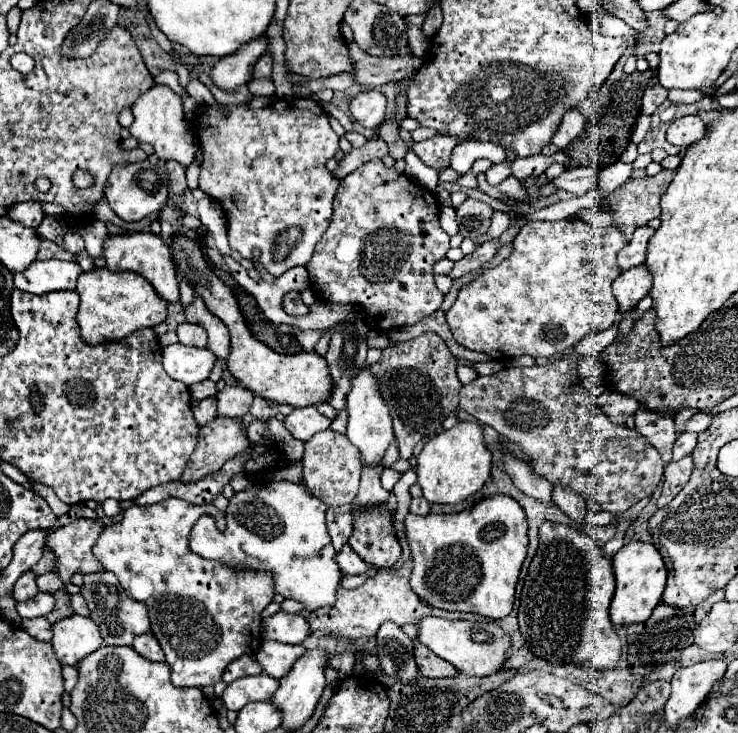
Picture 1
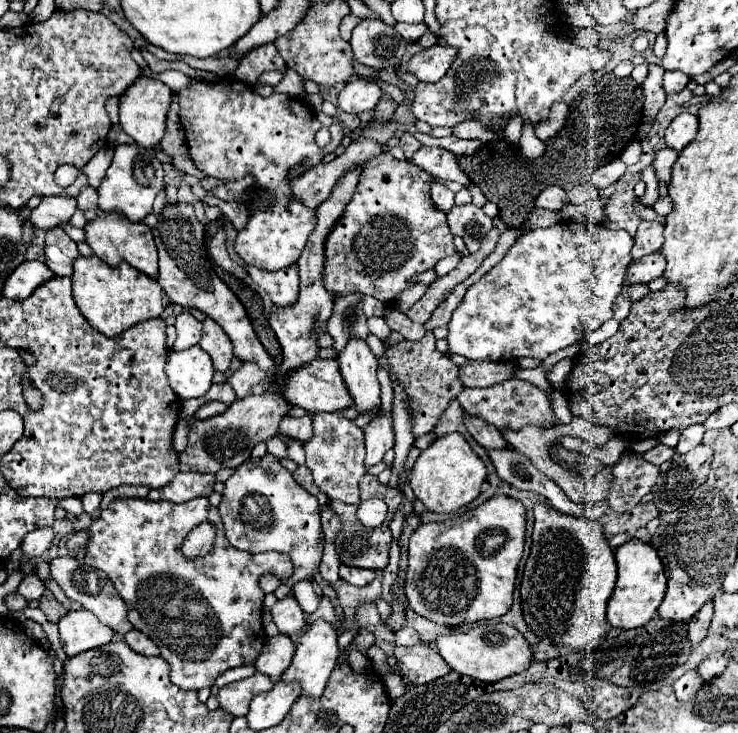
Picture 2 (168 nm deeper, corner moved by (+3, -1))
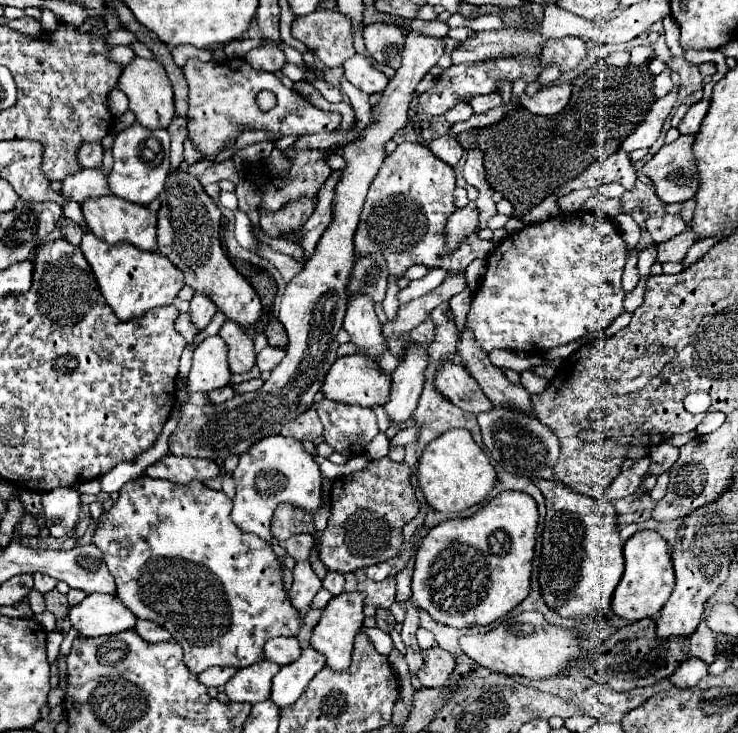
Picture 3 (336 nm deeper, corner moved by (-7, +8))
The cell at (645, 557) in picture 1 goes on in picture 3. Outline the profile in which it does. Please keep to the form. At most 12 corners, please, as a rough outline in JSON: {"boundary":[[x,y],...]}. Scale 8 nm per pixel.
{"boundary":[[657,531],[627,539],[625,573],[613,613],[653,617],[667,603],[675,573]]}

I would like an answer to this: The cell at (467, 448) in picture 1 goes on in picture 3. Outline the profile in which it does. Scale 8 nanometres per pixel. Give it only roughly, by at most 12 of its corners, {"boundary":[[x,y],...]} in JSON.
{"boundary":[[467,429],[419,457],[419,487],[443,513],[481,503],[497,481]]}

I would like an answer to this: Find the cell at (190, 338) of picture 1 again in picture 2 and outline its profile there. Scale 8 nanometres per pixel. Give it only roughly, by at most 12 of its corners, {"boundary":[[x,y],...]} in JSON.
{"boundary":[[187,310],[177,316],[177,340],[181,352],[199,344],[203,326]]}

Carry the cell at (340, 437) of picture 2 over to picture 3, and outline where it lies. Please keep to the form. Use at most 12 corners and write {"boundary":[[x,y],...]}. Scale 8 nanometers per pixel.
{"boundary":[[321,399],[323,441],[347,459],[379,433],[373,409]]}

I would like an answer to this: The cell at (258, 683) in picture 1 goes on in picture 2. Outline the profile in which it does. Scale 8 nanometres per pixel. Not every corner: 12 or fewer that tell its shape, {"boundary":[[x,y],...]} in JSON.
{"boundary":[[255,672],[217,694],[221,708],[245,716],[251,698],[271,690],[269,676]]}

